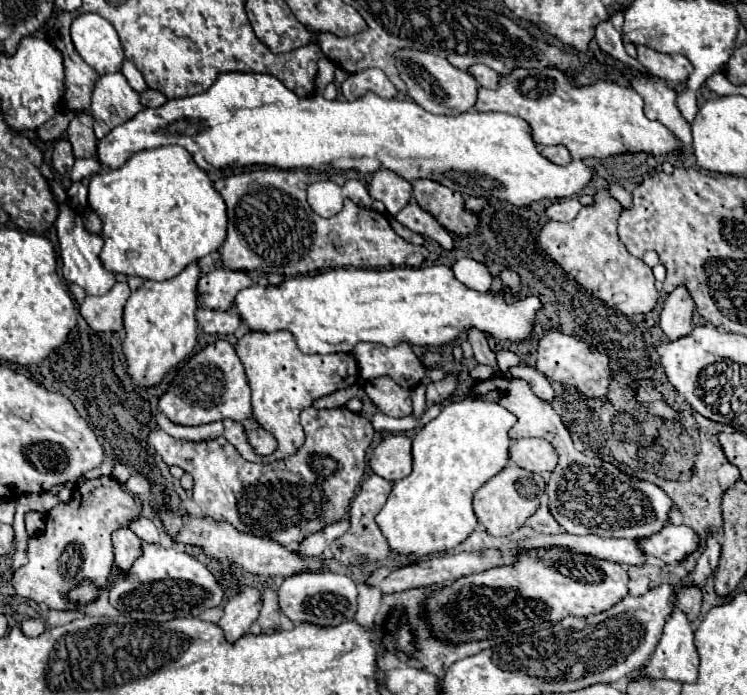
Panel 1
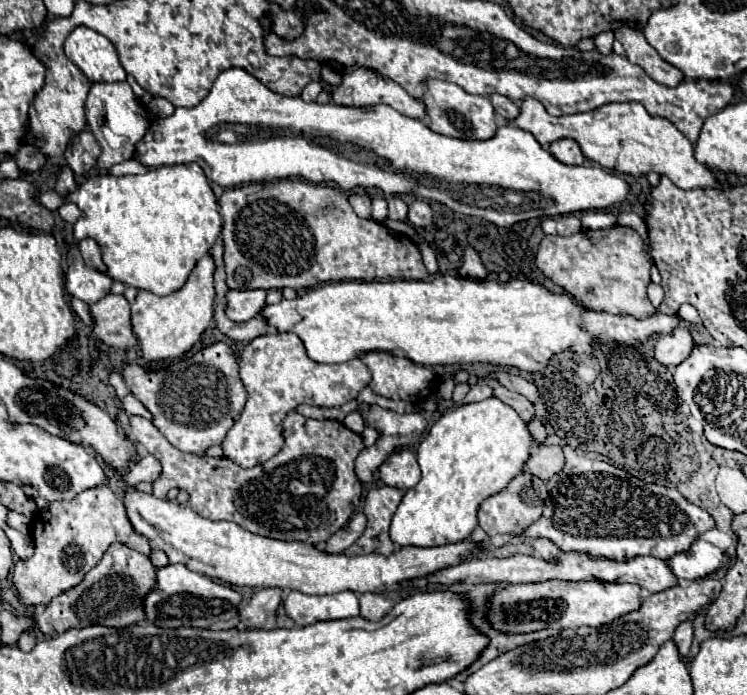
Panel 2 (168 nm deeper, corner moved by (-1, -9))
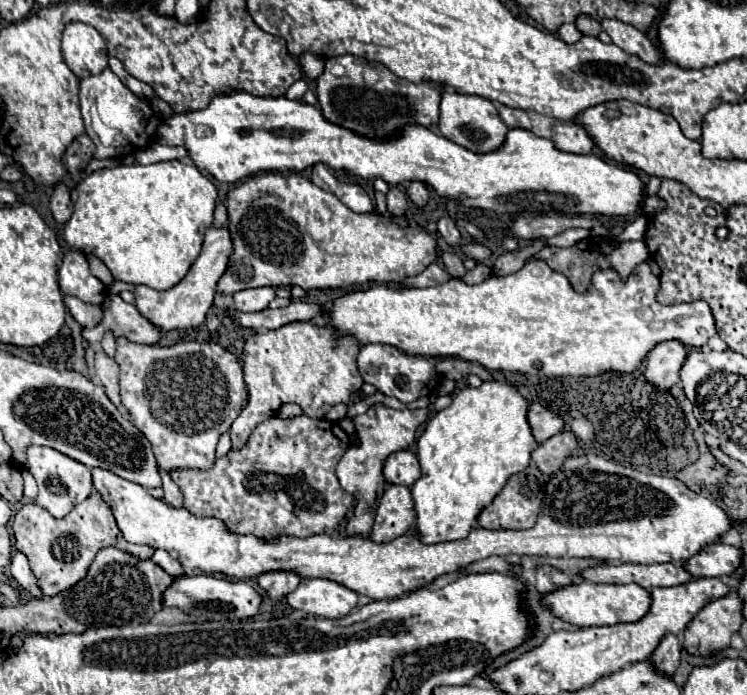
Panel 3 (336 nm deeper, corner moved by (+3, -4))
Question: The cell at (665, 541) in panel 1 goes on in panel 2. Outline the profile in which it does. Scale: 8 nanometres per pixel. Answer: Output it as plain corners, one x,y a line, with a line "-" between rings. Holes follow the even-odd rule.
696,539
690,547
690,551
682,551
670,559
666,559
666,565
670,571
674,571
676,577
682,579
700,579
704,575
710,575
718,567
722,567
728,561
726,553
706,541

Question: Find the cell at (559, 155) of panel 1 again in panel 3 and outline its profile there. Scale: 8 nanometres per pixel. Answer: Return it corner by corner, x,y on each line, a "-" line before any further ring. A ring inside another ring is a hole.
556,122
552,140
560,150
570,150
572,154
590,154
594,148
594,140
578,122

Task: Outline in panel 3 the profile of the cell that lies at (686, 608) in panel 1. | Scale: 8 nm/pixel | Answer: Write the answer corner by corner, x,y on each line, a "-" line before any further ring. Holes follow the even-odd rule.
664,636
662,642
658,644
658,648
654,650
654,654
650,656
652,666
664,674
664,676
672,676
680,664
680,640
678,636

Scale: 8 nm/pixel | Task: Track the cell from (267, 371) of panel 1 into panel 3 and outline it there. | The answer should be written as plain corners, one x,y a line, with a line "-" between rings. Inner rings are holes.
290,322
276,330
266,330
250,336
242,352
244,380
248,384
248,404
234,420
230,428
232,448
242,448
252,434
252,430
278,414
278,408
286,402
296,402
304,414
322,420
326,412
340,404
348,402
350,394
358,392
364,384
356,356
360,344
350,334
338,336
334,326
318,326
314,322

